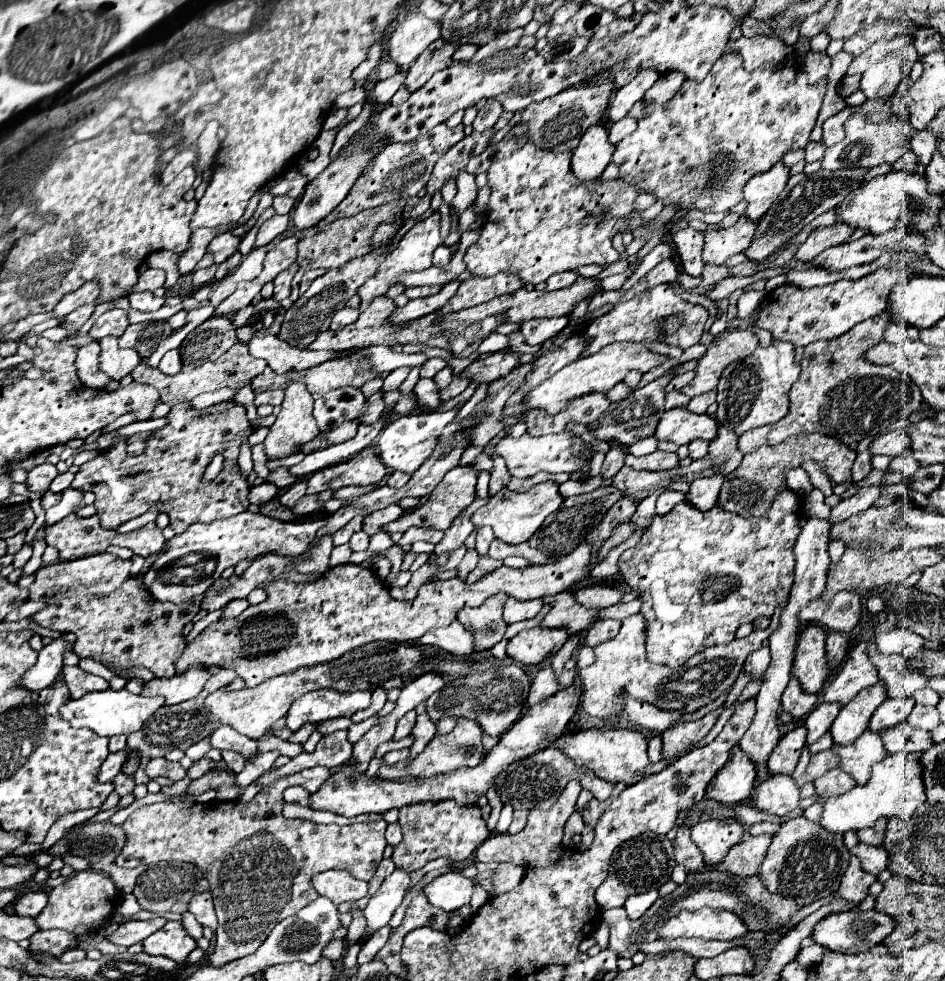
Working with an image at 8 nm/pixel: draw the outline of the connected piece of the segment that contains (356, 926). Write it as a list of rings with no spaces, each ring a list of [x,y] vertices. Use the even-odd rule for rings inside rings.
[[[353,908],[350,913],[352,914],[352,922],[345,938],[346,948],[349,948],[361,938],[366,927],[366,920],[362,911]]]

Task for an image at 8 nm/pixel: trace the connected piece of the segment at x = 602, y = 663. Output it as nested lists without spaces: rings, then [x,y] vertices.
[[[785,607],[775,609],[775,613],[771,617],[771,625],[765,631],[753,631],[745,639],[733,639],[731,643],[709,647],[709,649],[693,655],[679,669],[669,669],[665,665],[647,663],[647,659],[645,659],[647,621],[643,619],[643,615],[631,615],[623,621],[619,633],[613,639],[597,645],[593,649],[595,663],[577,671],[577,677],[581,683],[581,707],[593,717],[601,717],[601,719],[609,717],[609,715],[613,715],[613,711],[617,711],[617,707],[621,707],[621,703],[617,703],[617,695],[621,691],[627,691],[633,699],[647,701],[655,707],[661,707],[661,709],[685,707],[685,711],[691,713],[691,711],[703,707],[705,703],[709,703],[711,699],[715,699],[723,689],[729,689],[735,683],[745,659],[753,651],[757,651],[761,647],[763,639],[767,639],[779,627],[783,609]]]

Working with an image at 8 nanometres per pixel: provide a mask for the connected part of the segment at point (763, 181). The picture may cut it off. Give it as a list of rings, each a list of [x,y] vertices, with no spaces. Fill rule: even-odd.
[[[781,161],[775,163],[769,171],[755,175],[743,189],[743,201],[747,201],[745,217],[755,223],[759,221],[771,203],[777,199],[777,195],[783,191],[785,183],[789,179],[789,167],[785,167]]]

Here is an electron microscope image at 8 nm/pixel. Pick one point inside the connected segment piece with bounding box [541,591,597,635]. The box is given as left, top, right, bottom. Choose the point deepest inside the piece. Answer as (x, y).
(567, 614)

